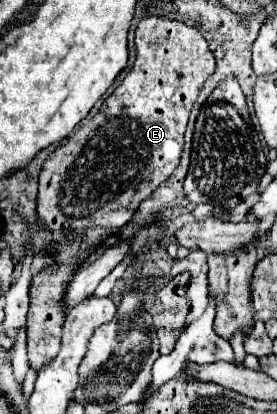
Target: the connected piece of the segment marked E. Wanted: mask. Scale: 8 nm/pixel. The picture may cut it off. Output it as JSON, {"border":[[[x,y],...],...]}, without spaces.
{"border":[[[145,17],[137,25],[135,45],[137,59],[123,83],[103,101],[99,113],[91,121],[81,125],[79,131],[75,131],[51,153],[39,175],[37,217],[39,223],[45,225],[43,229],[51,233],[47,247],[53,265],[33,275],[29,291],[31,307],[27,315],[27,351],[29,365],[37,371],[59,353],[61,329],[65,321],[63,295],[73,275],[79,271],[79,259],[85,257],[85,251],[97,247],[105,237],[117,233],[123,225],[127,225],[133,219],[139,203],[151,197],[151,193],[179,167],[183,133],[191,107],[201,87],[215,71],[215,57],[209,51],[207,41],[199,33],[199,29],[183,25],[181,21],[171,21],[165,17]]]}

